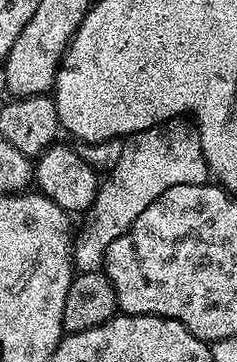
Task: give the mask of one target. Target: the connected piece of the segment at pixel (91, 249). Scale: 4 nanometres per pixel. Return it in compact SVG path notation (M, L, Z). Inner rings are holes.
M190 120L165 121L140 133L132 133L123 142L121 159L109 170L111 181L102 182L95 203L89 210L91 222L73 245L73 265L81 273L102 270L105 251L115 236L132 225L160 193L174 185L201 185L208 180L207 160L199 142L199 130Z

